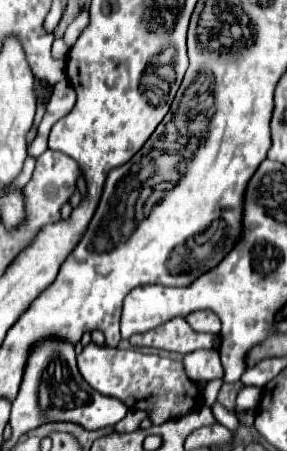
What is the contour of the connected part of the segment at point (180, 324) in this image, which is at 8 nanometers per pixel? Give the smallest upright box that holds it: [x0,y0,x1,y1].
[129,318,221,354]

